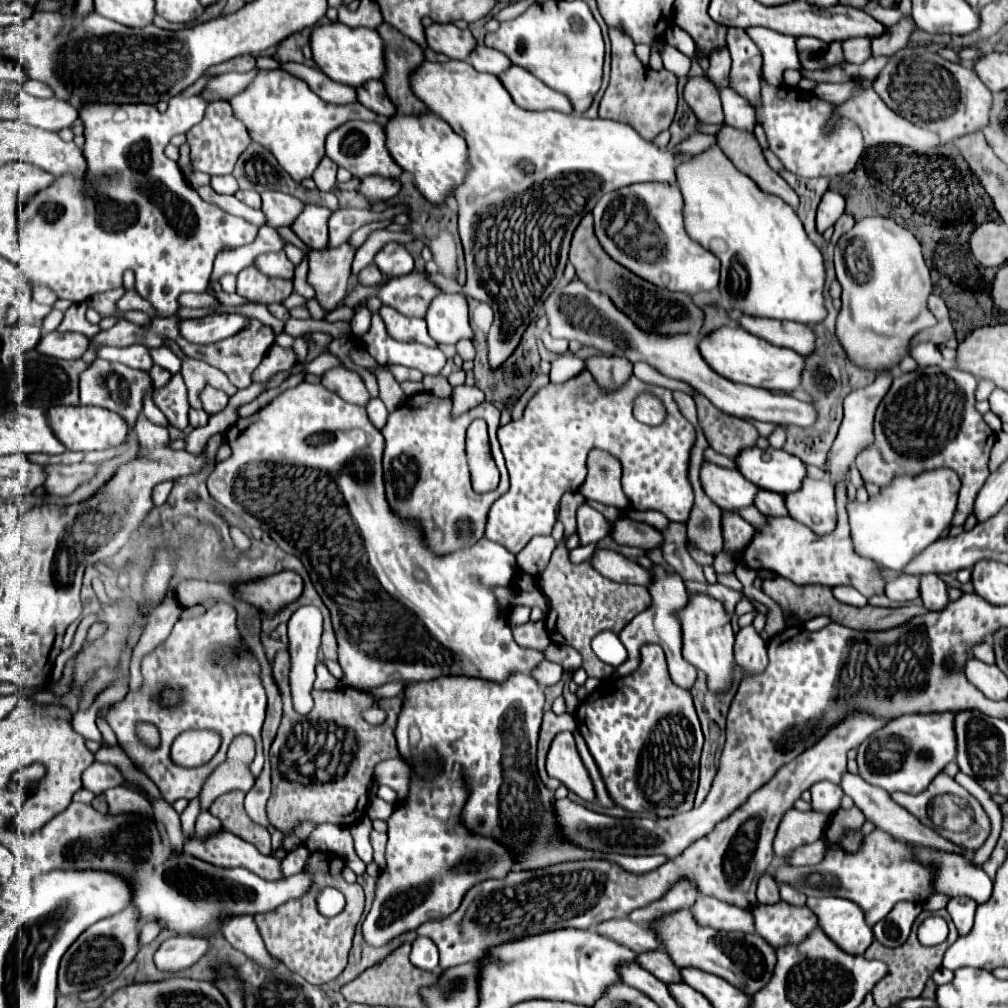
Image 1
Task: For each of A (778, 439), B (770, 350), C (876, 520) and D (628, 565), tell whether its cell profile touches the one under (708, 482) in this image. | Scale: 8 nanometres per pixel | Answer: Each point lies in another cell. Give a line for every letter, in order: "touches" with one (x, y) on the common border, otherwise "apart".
A: apart
B: apart
C: apart
D: apart

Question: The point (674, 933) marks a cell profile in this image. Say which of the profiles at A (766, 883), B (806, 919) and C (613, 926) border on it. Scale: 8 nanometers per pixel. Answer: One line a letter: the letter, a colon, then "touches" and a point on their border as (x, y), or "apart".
A: apart
B: touches (764, 940)
C: touches (656, 935)

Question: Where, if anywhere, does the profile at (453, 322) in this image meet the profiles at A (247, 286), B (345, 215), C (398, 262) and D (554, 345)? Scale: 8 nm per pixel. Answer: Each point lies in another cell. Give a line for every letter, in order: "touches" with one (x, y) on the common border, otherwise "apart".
A: apart
B: apart
C: apart
D: apart

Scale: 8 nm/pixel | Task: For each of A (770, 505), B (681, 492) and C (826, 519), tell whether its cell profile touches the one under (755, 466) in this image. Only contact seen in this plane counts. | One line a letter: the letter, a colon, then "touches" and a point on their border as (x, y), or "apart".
A: touches (773, 491)
B: apart
C: touches (797, 488)

